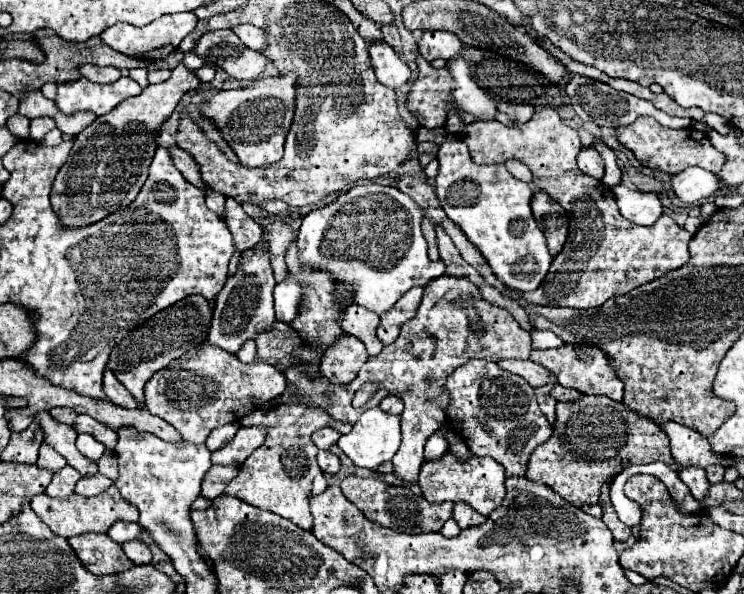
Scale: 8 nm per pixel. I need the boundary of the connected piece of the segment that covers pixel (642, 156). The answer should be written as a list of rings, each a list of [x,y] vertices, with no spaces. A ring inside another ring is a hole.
[[[638,117],[632,125],[616,127],[616,139],[626,149],[630,149],[644,167],[658,169],[670,175],[676,175],[686,167],[702,167],[712,173],[718,173],[724,167],[724,155],[712,147],[710,139],[704,133],[694,129],[668,129],[652,117]]]

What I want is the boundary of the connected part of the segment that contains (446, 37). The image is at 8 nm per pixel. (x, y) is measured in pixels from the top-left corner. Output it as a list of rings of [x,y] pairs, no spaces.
[[[424,31],[422,39],[418,41],[418,53],[424,55],[426,61],[434,61],[438,57],[448,61],[458,55],[462,47],[462,41],[448,31]]]

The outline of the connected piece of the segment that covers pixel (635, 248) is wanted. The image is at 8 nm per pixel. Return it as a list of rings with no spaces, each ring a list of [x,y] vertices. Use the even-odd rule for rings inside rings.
[[[540,109],[532,115],[532,119],[524,125],[514,125],[506,127],[498,121],[478,121],[472,125],[466,125],[462,129],[462,139],[466,141],[470,155],[474,163],[506,163],[508,159],[518,159],[522,161],[534,175],[534,185],[546,191],[556,203],[564,207],[570,219],[570,231],[564,249],[554,257],[548,275],[544,277],[542,285],[532,291],[532,293],[522,293],[522,297],[528,303],[536,305],[552,305],[552,307],[574,307],[574,309],[592,309],[600,307],[612,297],[626,295],[628,291],[650,283],[668,271],[674,271],[682,265],[688,263],[690,253],[688,253],[688,243],[692,239],[692,233],[686,229],[678,227],[670,215],[662,215],[652,227],[640,227],[630,223],[618,213],[618,205],[610,189],[602,185],[598,179],[590,179],[576,167],[576,155],[580,153],[582,145],[578,139],[578,133],[568,127],[554,109]]]

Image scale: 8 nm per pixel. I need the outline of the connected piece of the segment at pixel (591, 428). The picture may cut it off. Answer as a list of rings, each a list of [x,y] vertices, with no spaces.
[[[582,395],[580,401],[574,403],[556,403],[556,423],[554,423],[554,433],[552,437],[538,447],[528,463],[526,477],[536,483],[544,483],[552,487],[560,497],[570,501],[576,507],[582,507],[584,503],[598,503],[600,487],[610,479],[612,471],[618,469],[622,463],[632,463],[632,465],[642,465],[642,463],[652,463],[652,461],[662,461],[666,465],[676,467],[678,471],[682,469],[676,465],[670,445],[668,445],[668,435],[650,419],[636,415],[630,411],[624,403],[614,403],[604,395]]]

